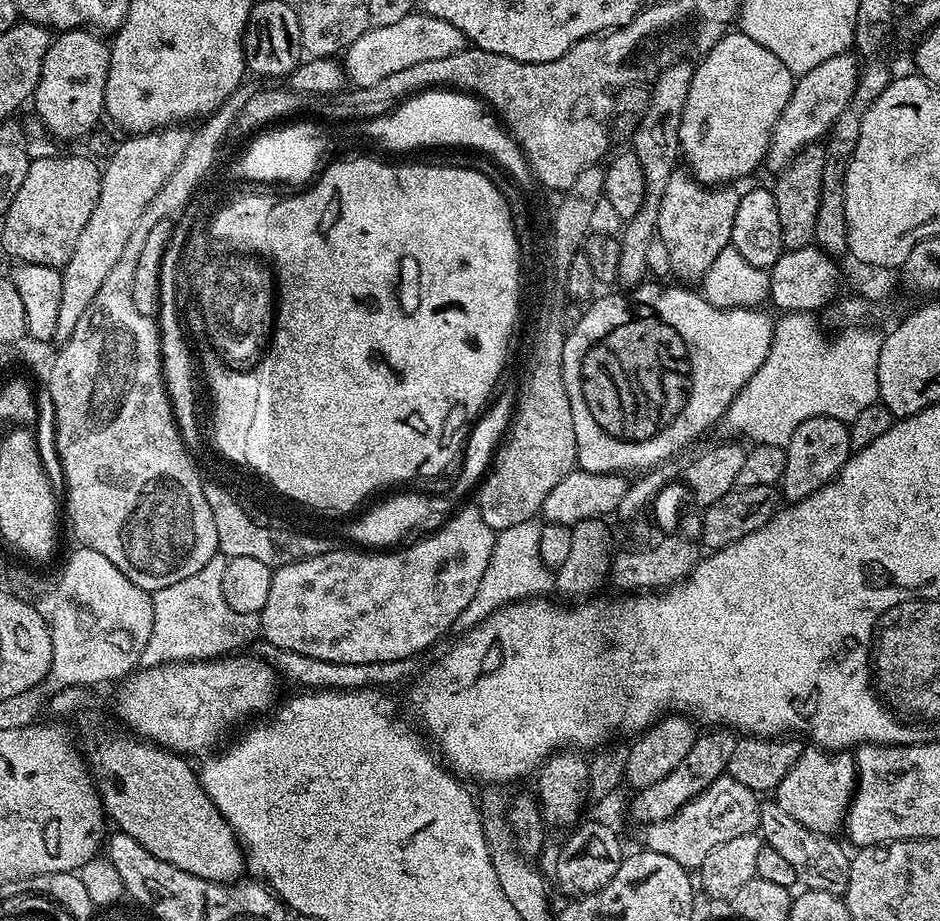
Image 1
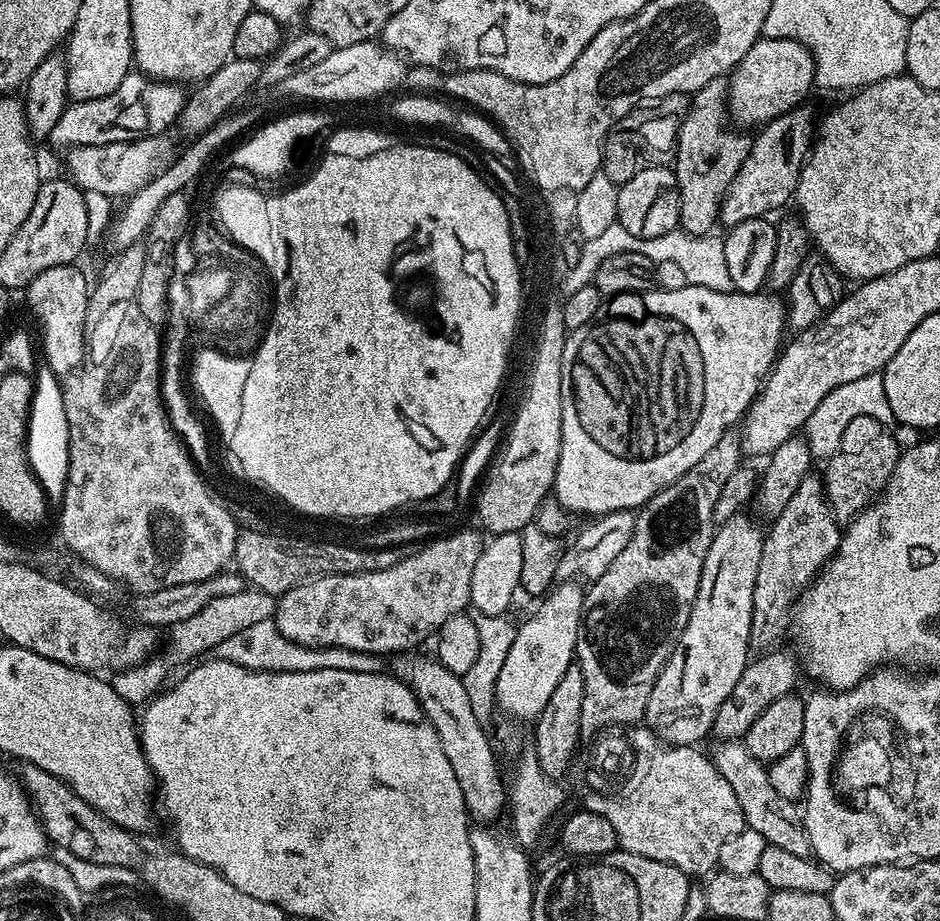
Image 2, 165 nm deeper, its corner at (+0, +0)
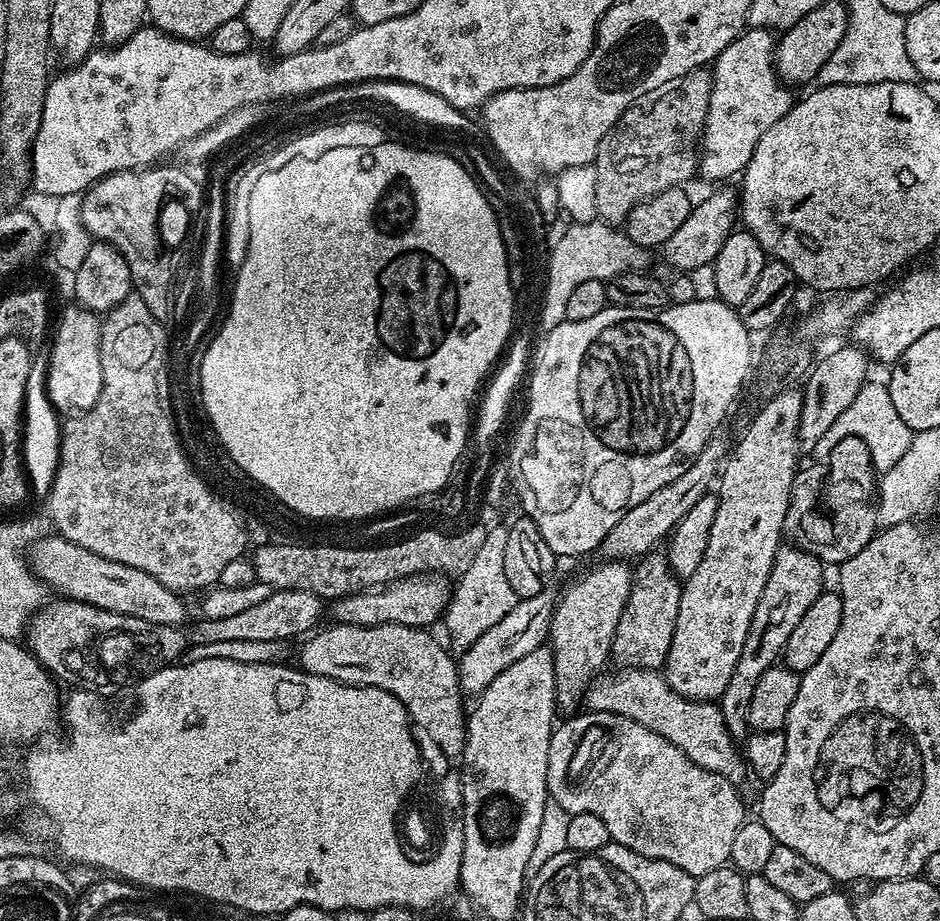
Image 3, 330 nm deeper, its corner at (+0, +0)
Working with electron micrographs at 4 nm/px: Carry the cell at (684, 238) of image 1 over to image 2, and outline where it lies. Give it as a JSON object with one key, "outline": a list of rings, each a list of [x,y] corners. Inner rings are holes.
{"outline":[[[724,76],[706,82],[706,86],[691,93],[688,112],[678,130],[674,157],[680,195],[679,227],[691,236],[707,236],[715,229],[712,227],[717,227],[720,203],[726,190],[730,190],[730,182],[734,182],[734,174],[738,174],[742,162],[746,162],[746,154],[752,149],[753,137],[744,132],[747,131],[737,130],[730,123],[728,81]]]}

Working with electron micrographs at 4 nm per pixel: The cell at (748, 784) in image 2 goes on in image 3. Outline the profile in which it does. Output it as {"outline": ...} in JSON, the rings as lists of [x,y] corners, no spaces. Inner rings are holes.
{"outline":[[[624,668],[620,672],[605,671],[597,675],[584,695],[584,704],[589,713],[609,712],[622,718],[630,718],[634,724],[646,726],[666,738],[690,762],[702,766],[719,776],[725,776],[731,784],[743,785],[746,776],[746,760],[726,730],[726,718],[722,718],[719,703],[711,700],[691,700],[675,692],[659,671],[651,668]]]}

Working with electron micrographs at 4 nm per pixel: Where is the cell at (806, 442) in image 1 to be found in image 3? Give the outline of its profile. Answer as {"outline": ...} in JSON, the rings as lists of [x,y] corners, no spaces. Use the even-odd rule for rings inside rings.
{"outline":[[[781,546],[776,552],[770,578],[766,578],[766,590],[762,590],[762,598],[758,598],[742,654],[738,654],[738,666],[734,666],[734,674],[730,682],[726,682],[726,690],[722,690],[718,697],[722,718],[726,718],[726,730],[730,730],[733,740],[747,741],[750,735],[750,698],[754,698],[754,686],[758,686],[758,678],[762,678],[762,674],[766,674],[766,670],[781,659],[790,634],[794,634],[794,626],[802,622],[802,614],[810,610],[814,598],[825,591],[824,571],[825,565],[817,556],[811,556],[795,546]]]}

